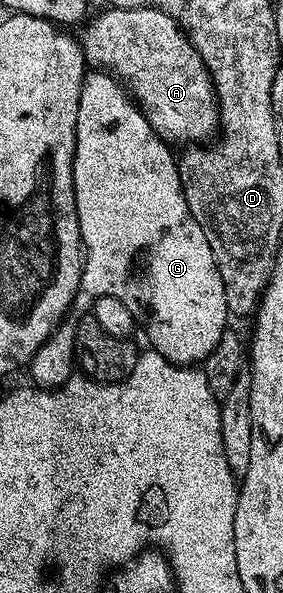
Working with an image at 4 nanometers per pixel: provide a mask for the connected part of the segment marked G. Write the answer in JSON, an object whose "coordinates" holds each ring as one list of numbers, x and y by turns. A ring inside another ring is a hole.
{"coordinates":[[92,69,87,72,82,81,80,100,78,101,78,121,76,122,76,152,72,162,72,180,74,181,74,197,76,198,76,212,80,226,80,242,82,244,82,270,80,272,79,287,76,290,69,307,69,319,63,320,52,331,50,338,39,347,36,354,32,355,28,363,31,379,37,386,46,389,58,387,68,380,74,371,76,347,76,321,91,312,98,297,118,297,131,309,133,315,141,320,148,319,148,339,151,350,162,353,171,363,181,365,203,364,207,355,218,345,225,328,229,326,230,316,226,305,226,289,222,285,222,273,218,273,218,265,214,261,214,249,210,249,210,241,206,241,206,233,202,233,202,225,190,213,190,205,186,205,186,197,180,180,180,169,177,156,172,156,173,148,154,133,150,121,146,121,143,110,130,98,123,82,115,75,103,70]]}

